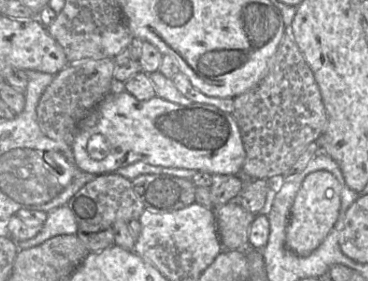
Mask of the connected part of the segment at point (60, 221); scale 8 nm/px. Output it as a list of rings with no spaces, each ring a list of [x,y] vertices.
[[[65,205],[49,211],[40,232],[32,239],[19,242],[17,245],[20,249],[28,249],[58,235],[76,235],[78,229],[79,225],[72,211]]]

